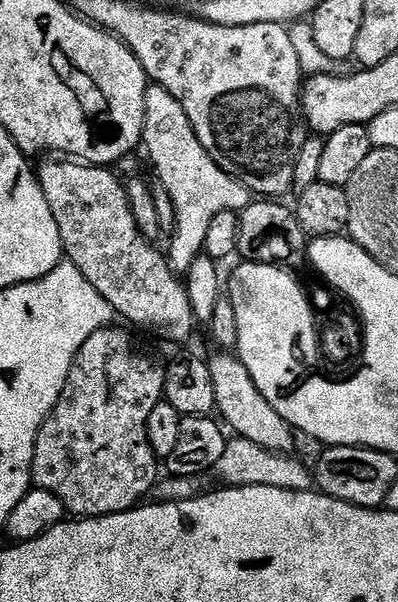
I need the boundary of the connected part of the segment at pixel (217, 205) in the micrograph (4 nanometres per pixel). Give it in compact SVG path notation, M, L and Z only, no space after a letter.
M159 85L149 86L146 93L146 113L144 114L144 137L142 140L143 150L148 150L148 159L152 162L152 167L156 170L155 178L170 193L170 201L174 201L174 213L176 214L176 228L170 233L172 244L166 247L168 264L177 273L186 273L194 265L196 258L201 255L206 241L206 229L210 229L210 221L218 217L218 213L227 211L242 212L247 209L249 203L253 202L254 196L247 187L243 187L230 173L226 173L202 149L202 141L198 141L198 133L190 125L186 117L186 109L170 93Z

